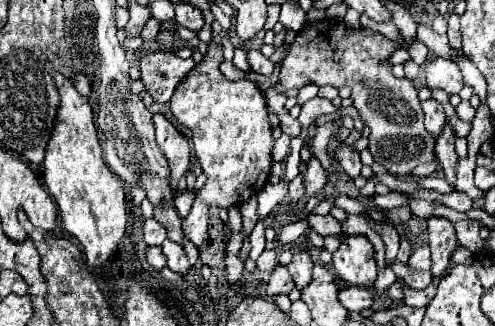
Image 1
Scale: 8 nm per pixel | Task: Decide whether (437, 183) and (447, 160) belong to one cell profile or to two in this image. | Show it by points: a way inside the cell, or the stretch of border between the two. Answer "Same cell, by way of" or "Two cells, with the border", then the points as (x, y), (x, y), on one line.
Two cells, with the border (439, 172), (442, 174), (442, 176), (444, 176), (444, 178), (447, 180), (447, 183), (451, 185), (451, 188), (453, 190)

